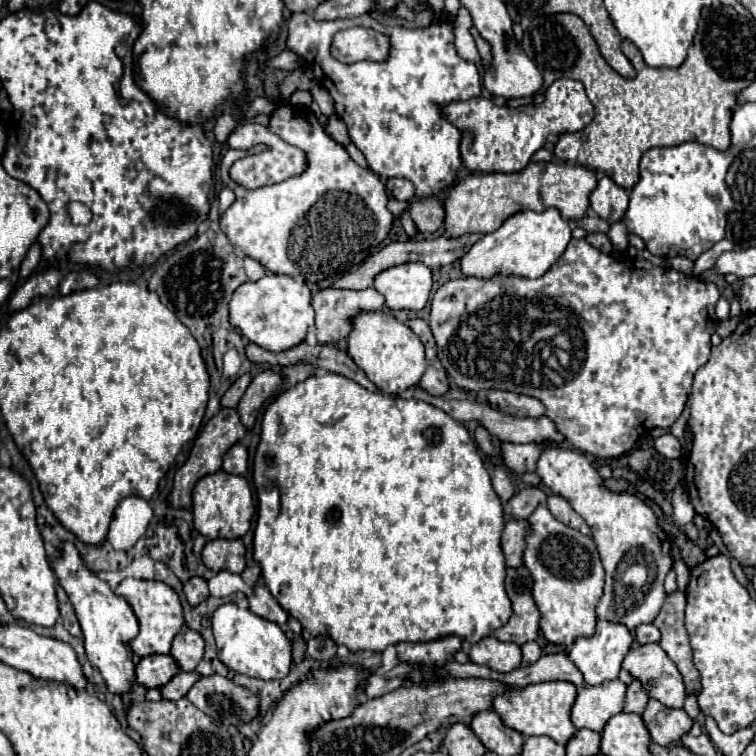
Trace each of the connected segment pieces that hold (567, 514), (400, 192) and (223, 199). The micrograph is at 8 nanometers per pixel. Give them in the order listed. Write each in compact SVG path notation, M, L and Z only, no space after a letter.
M548 495L546 507L548 507L550 513L552 513L558 521L562 521L564 525L568 525L568 527L572 527L572 529L578 529L578 531L584 533L584 535L590 535L590 529L588 529L586 521L572 509L572 505L570 505L566 499L562 499L560 495Z
M400 177L388 179L386 189L388 189L390 195L396 197L398 201L410 201L410 199L414 199L414 195L416 195L414 185L412 185L408 179L400 179Z
M224 187L218 195L219 214L221 215L235 201L234 192L228 187Z

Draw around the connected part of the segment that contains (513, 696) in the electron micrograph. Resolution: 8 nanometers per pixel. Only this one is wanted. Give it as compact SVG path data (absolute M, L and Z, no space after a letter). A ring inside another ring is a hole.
M546 681L536 683L524 689L512 689L496 695L492 699L492 709L500 715L502 723L526 737L530 735L546 735L556 743L566 743L576 727L570 723L570 707L576 699L576 687L572 683L562 681Z

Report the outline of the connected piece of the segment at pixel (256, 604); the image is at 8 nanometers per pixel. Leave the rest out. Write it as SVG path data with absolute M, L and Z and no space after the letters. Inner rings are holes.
M254 585L252 593L248 597L248 603L256 615L262 615L264 619L274 619L274 623L278 623L278 625L284 625L288 619L288 613L270 595L266 585Z

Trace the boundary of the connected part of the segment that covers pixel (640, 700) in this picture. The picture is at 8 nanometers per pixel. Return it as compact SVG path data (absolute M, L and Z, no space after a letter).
M632 681L628 685L628 691L626 691L626 703L624 703L624 711L626 713L642 713L644 707L648 703L648 695L646 691L642 689L642 685L638 681Z

